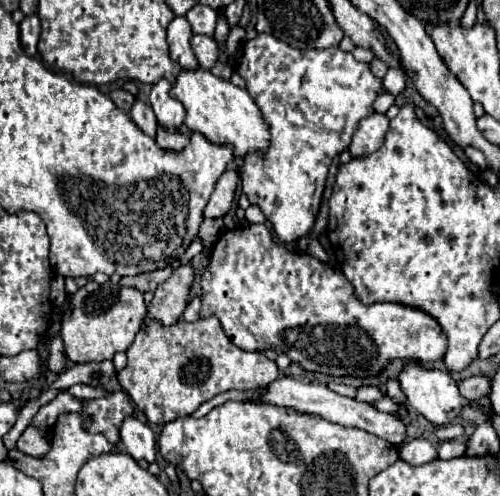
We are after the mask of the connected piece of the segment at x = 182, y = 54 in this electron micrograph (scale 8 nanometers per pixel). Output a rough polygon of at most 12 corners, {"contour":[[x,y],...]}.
{"contour":[[183,16],[167,28],[171,58],[183,70],[199,68],[189,46],[193,32]]}

